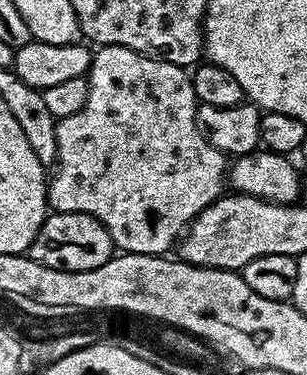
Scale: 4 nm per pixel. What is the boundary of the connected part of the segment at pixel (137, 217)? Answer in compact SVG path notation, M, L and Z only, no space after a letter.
M100 46L93 53L92 66L86 75L88 79L88 95L86 104L82 104L82 112L74 112L74 116L59 119L56 124L58 136L58 152L56 165L51 171L48 183L48 204L55 213L78 212L86 216L94 216L110 232L113 247L125 254L159 254L167 255L168 250L177 245L178 239L188 229L188 225L205 210L211 202L221 197L226 190L226 179L230 162L226 155L208 143L208 136L196 123L196 107L198 105L192 87L191 73L185 67L164 62L161 58L152 58L148 54L140 54L125 46Z

